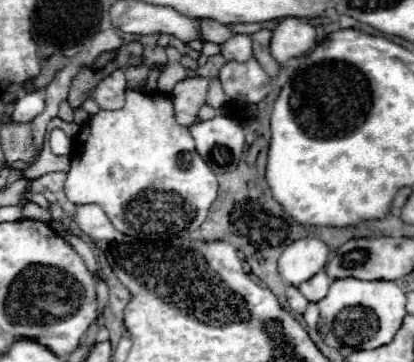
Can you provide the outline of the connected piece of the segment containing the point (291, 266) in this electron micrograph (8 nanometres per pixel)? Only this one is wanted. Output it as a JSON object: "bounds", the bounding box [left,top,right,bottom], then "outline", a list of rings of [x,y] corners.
{"bounds":[278,238,328,286],"outline":[[[320,238],[296,240],[284,248],[278,260],[278,272],[288,284],[298,286],[326,266],[328,252],[328,244]]]}

